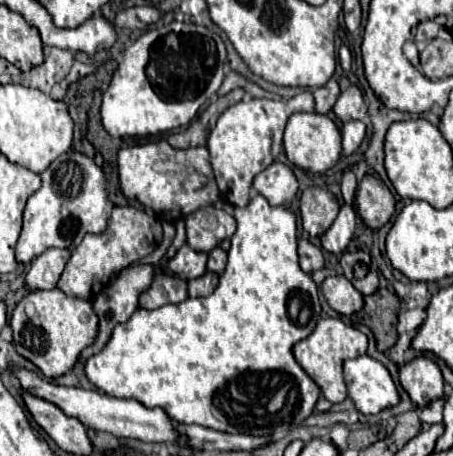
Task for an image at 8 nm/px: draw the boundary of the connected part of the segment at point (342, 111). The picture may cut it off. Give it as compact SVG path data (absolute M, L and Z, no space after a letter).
M350 86L346 88L334 106L334 114L340 122L348 122L348 120L362 120L366 116L366 102L364 96L360 92L358 86Z

